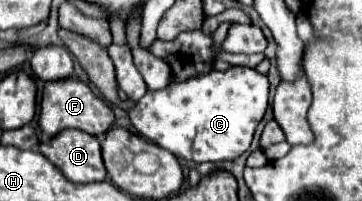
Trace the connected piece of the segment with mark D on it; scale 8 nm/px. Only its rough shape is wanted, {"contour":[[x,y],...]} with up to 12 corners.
{"contour":[[62,130],[40,152],[76,184],[106,180],[100,140]]}

